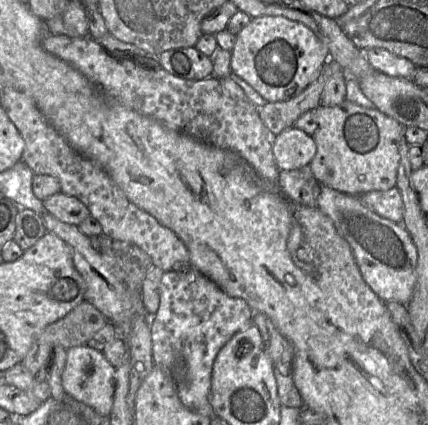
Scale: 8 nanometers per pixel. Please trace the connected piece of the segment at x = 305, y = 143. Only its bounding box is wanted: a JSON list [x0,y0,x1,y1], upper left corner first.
[272,126,316,170]

